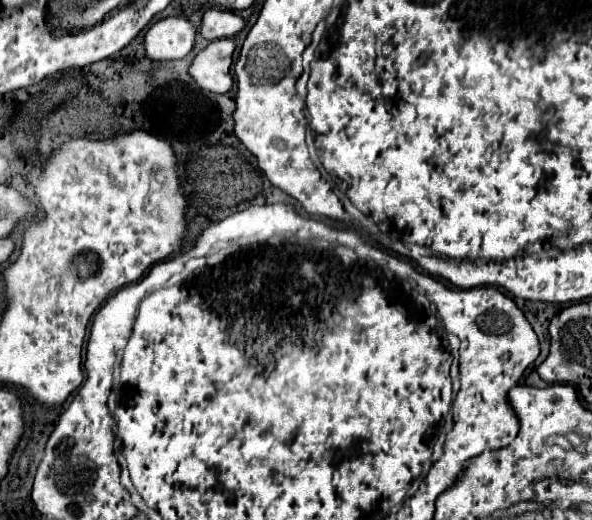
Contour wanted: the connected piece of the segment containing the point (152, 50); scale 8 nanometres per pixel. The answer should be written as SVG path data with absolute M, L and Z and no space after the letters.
M163 18L145 34L145 52L151 60L181 60L195 46L197 28L187 18Z

